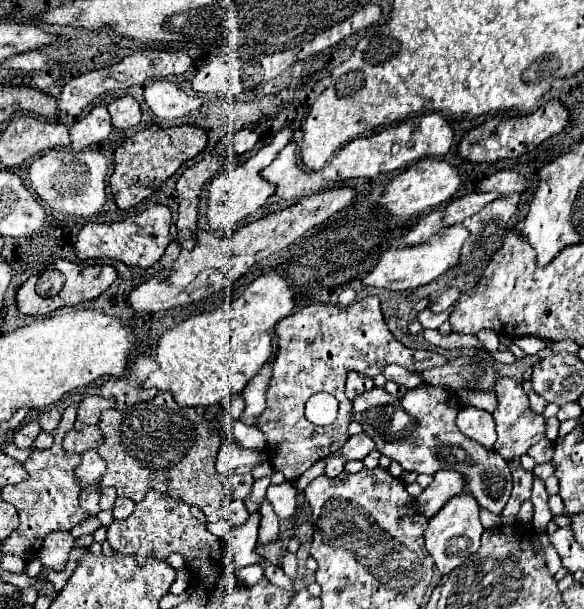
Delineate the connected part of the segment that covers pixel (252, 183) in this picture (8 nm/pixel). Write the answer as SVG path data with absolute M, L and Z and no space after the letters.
M284 127L282 131L278 131L272 137L272 141L264 149L260 149L254 157L250 157L246 163L242 163L242 167L224 171L212 179L212 183L208 187L208 207L206 207L206 219L208 219L208 225L212 231L216 231L216 233L234 231L238 227L238 223L242 223L250 213L254 213L258 207L262 207L266 203L266 199L274 193L276 187L272 183L264 181L260 177L260 171L276 159L278 151L284 145L288 145L290 139L292 139L292 131L288 127Z

